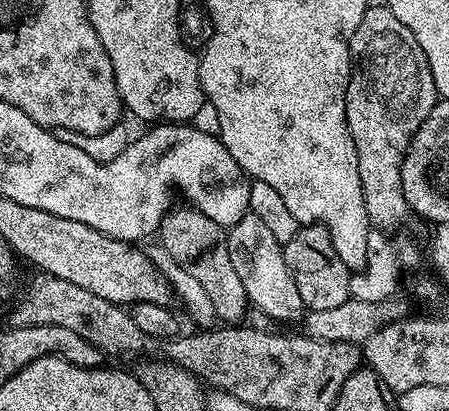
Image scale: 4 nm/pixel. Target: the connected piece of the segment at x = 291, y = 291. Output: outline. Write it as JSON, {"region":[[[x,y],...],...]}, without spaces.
{"region":[[[248,211],[228,229],[227,243],[231,262],[235,262],[235,274],[239,274],[243,290],[247,290],[250,305],[263,310],[263,314],[267,314],[273,322],[300,321],[306,311],[305,303],[303,298],[299,298],[299,289],[295,287],[295,278],[291,278],[291,270],[287,270],[285,249],[271,234],[271,230],[267,230],[267,225]]]}

